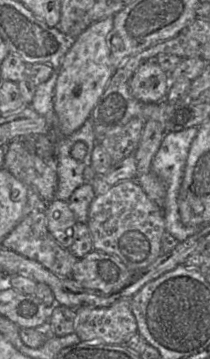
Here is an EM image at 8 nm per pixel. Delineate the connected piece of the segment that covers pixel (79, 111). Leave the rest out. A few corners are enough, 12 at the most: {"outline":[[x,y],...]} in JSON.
{"outline":[[114,17],[72,40],[59,68],[52,137],[81,128],[114,75]]}

